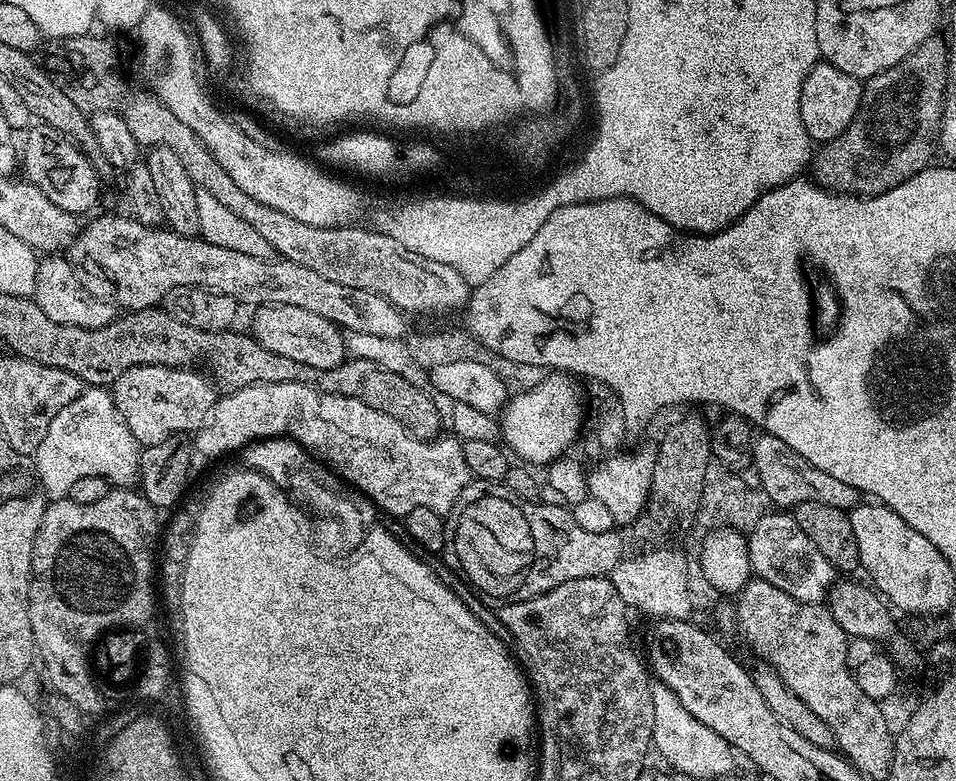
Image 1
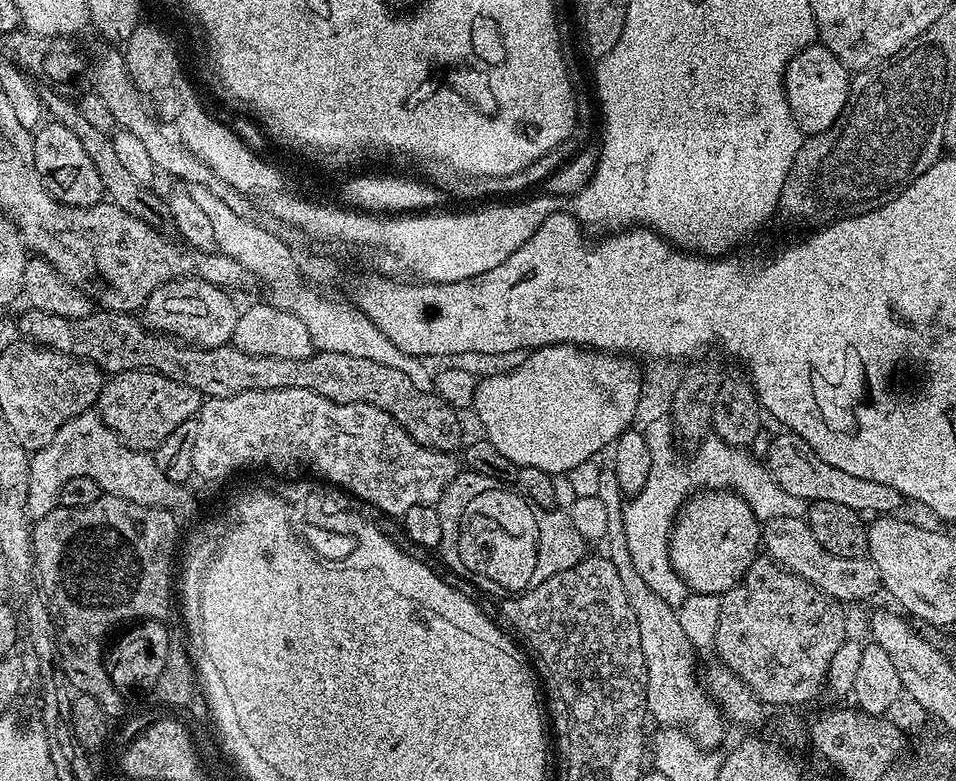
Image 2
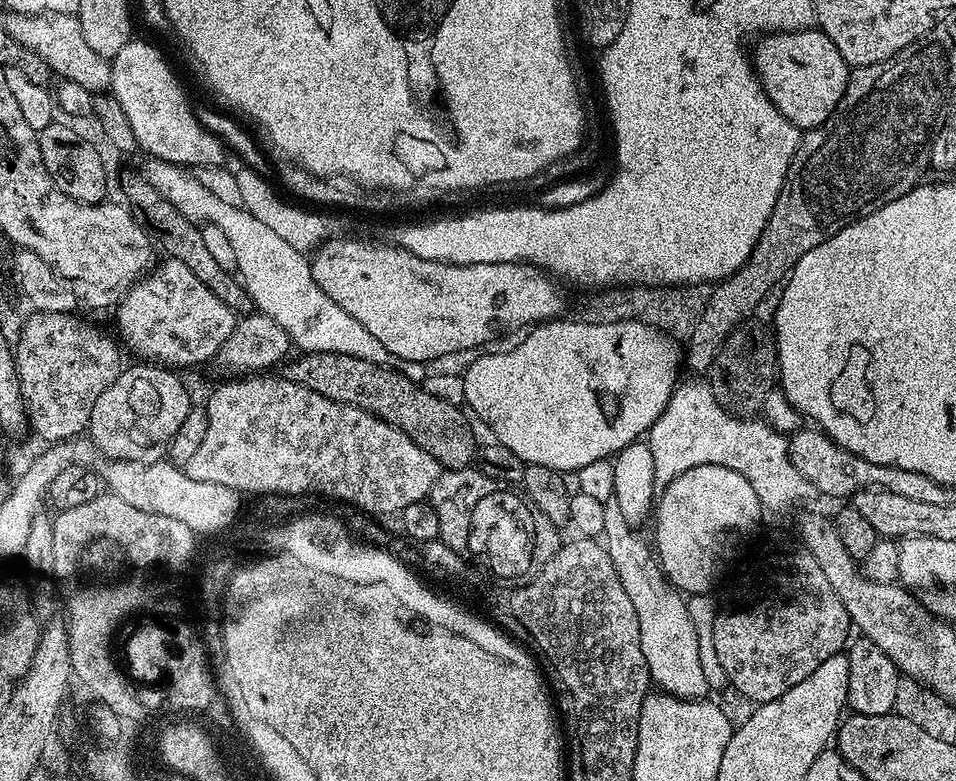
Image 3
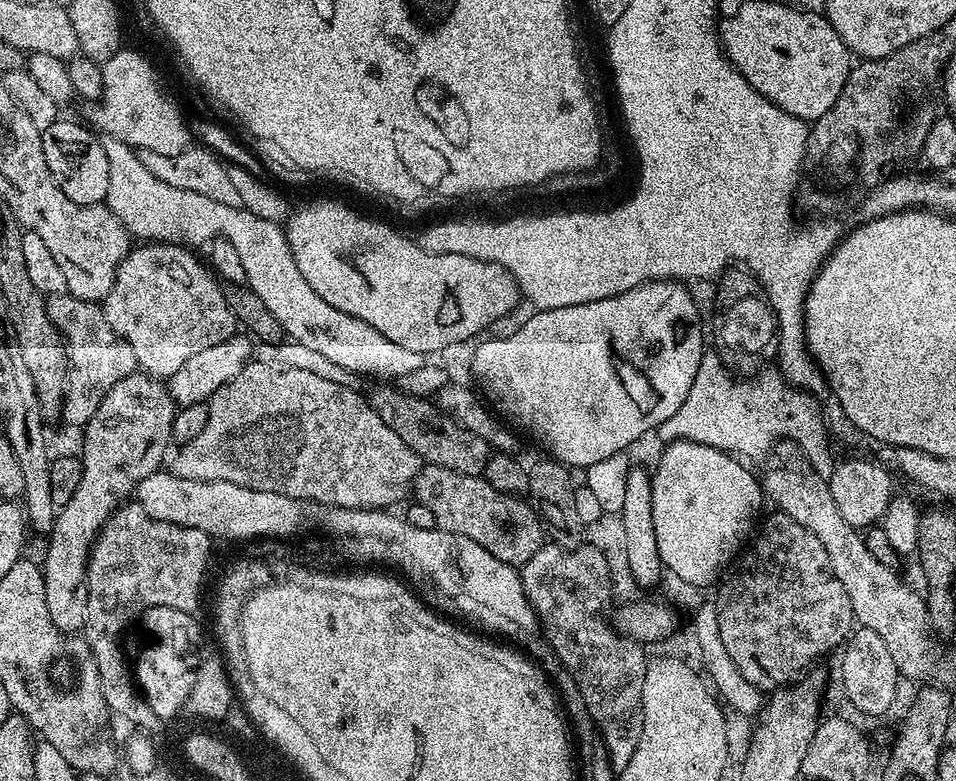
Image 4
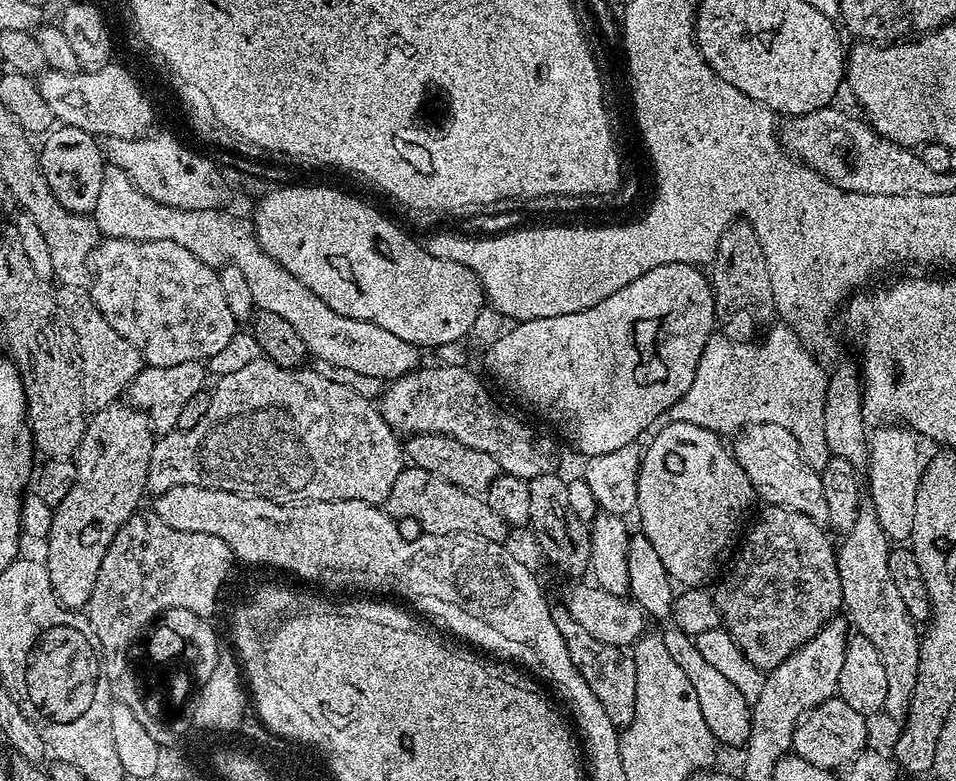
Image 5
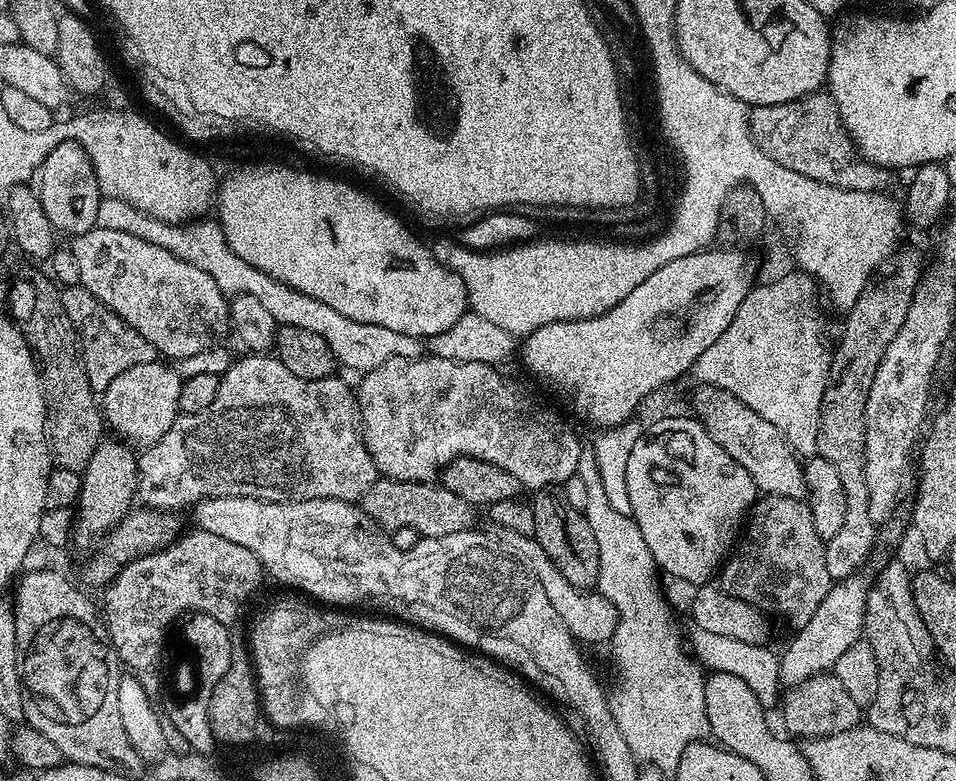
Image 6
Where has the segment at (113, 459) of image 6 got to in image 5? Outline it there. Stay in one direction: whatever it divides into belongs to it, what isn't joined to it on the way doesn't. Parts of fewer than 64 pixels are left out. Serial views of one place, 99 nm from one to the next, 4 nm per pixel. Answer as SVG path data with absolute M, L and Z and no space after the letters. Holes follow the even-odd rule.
M115 402L105 408L97 408L91 413L88 428L78 451L75 453L76 481L70 494L61 504L55 505L53 522L46 539L48 556L46 563L50 580L56 596L67 608L83 609L94 594L94 582L98 582L98 569L102 567L102 558L114 542L114 534L141 507L140 499L146 496L150 458L156 445L152 421L131 403Z

